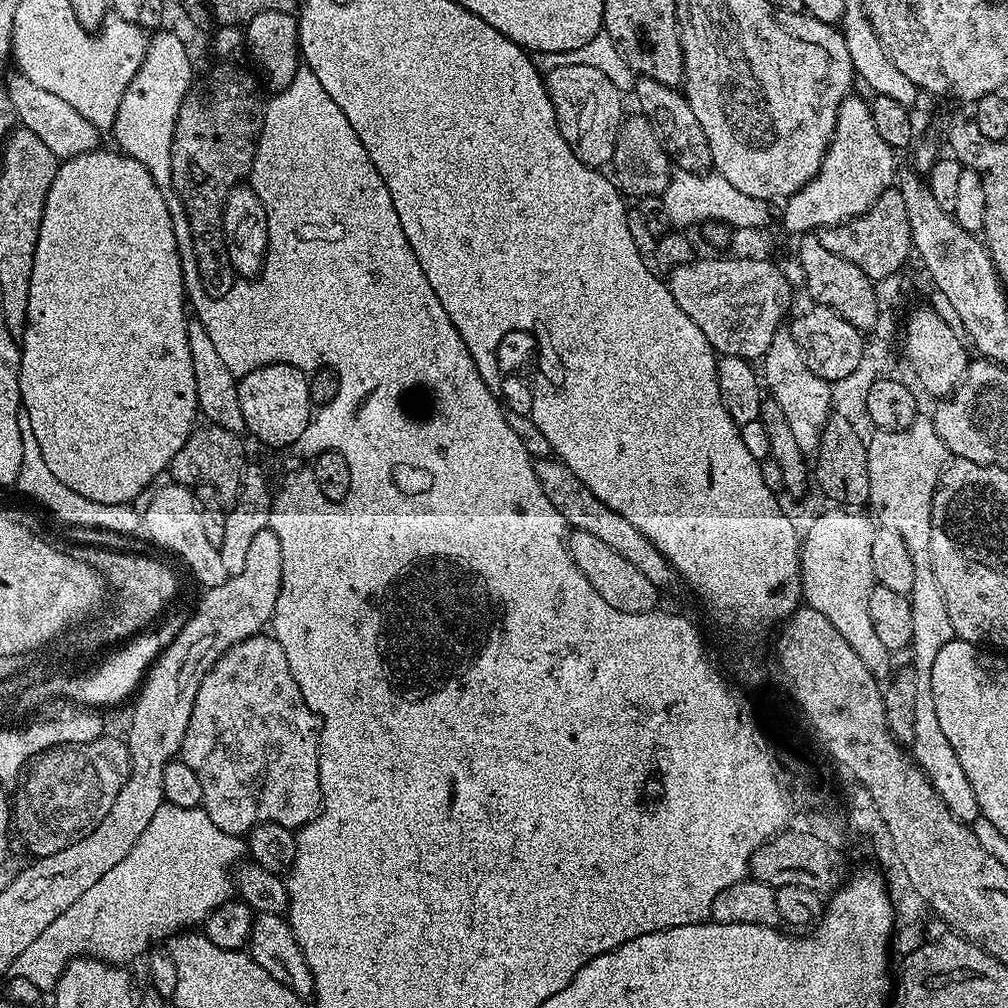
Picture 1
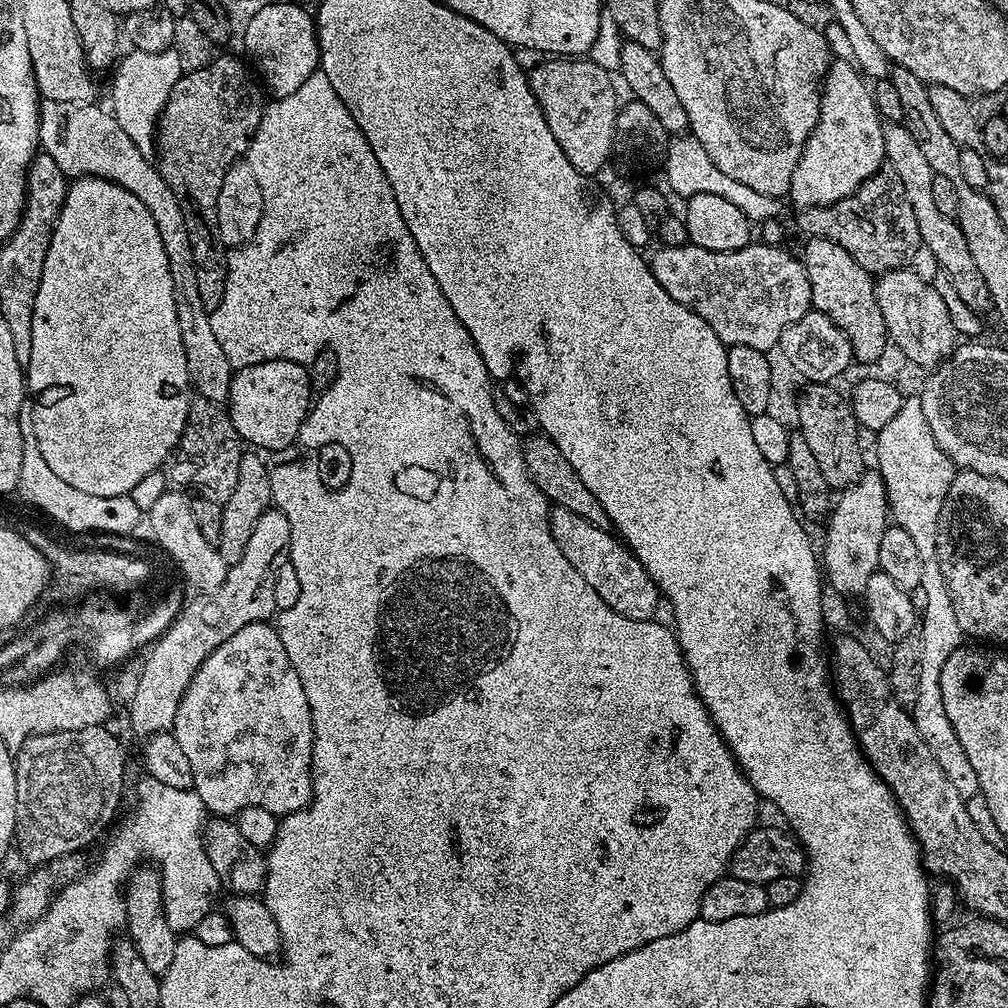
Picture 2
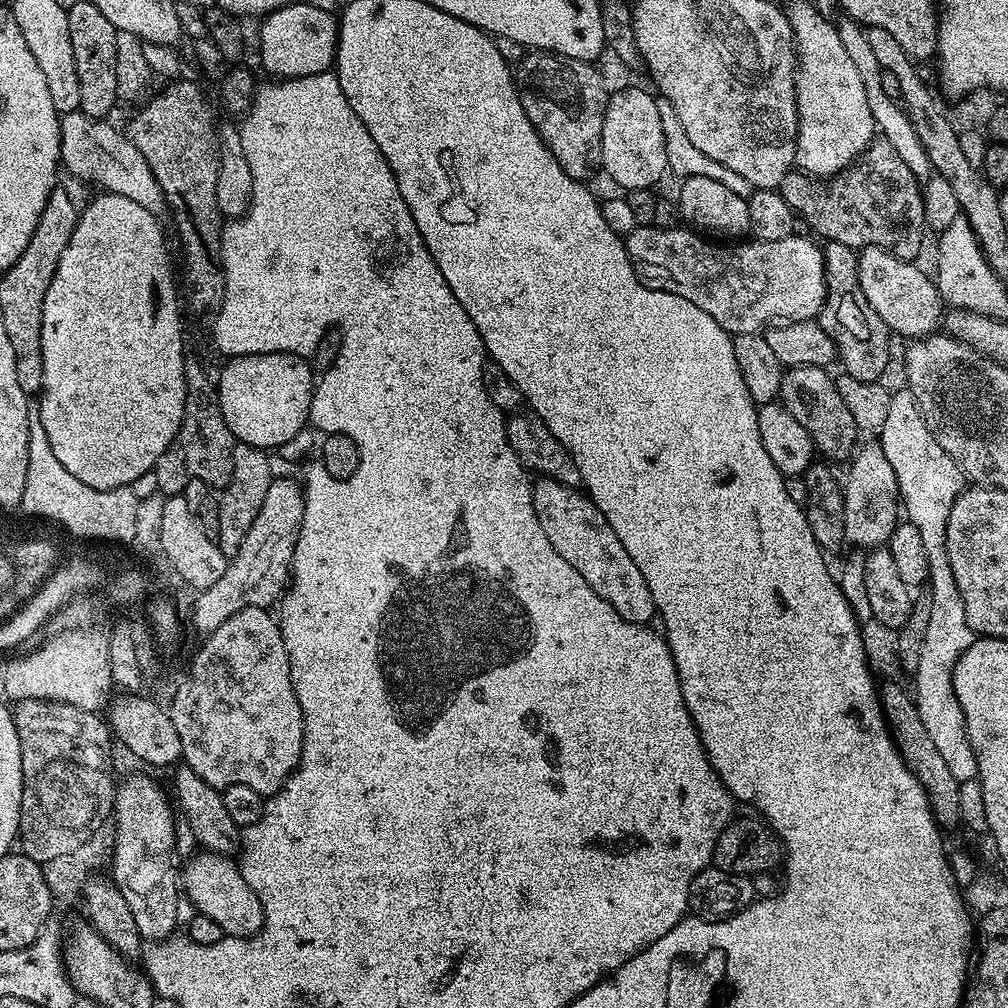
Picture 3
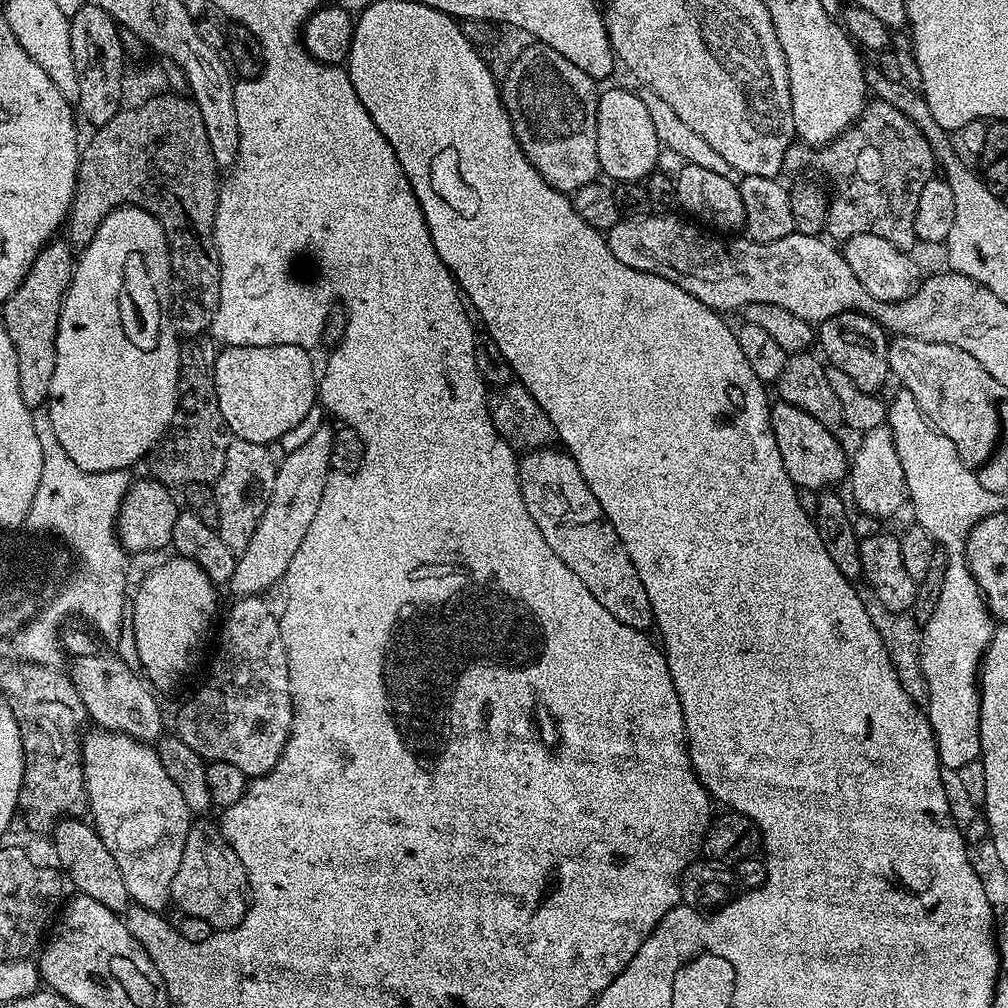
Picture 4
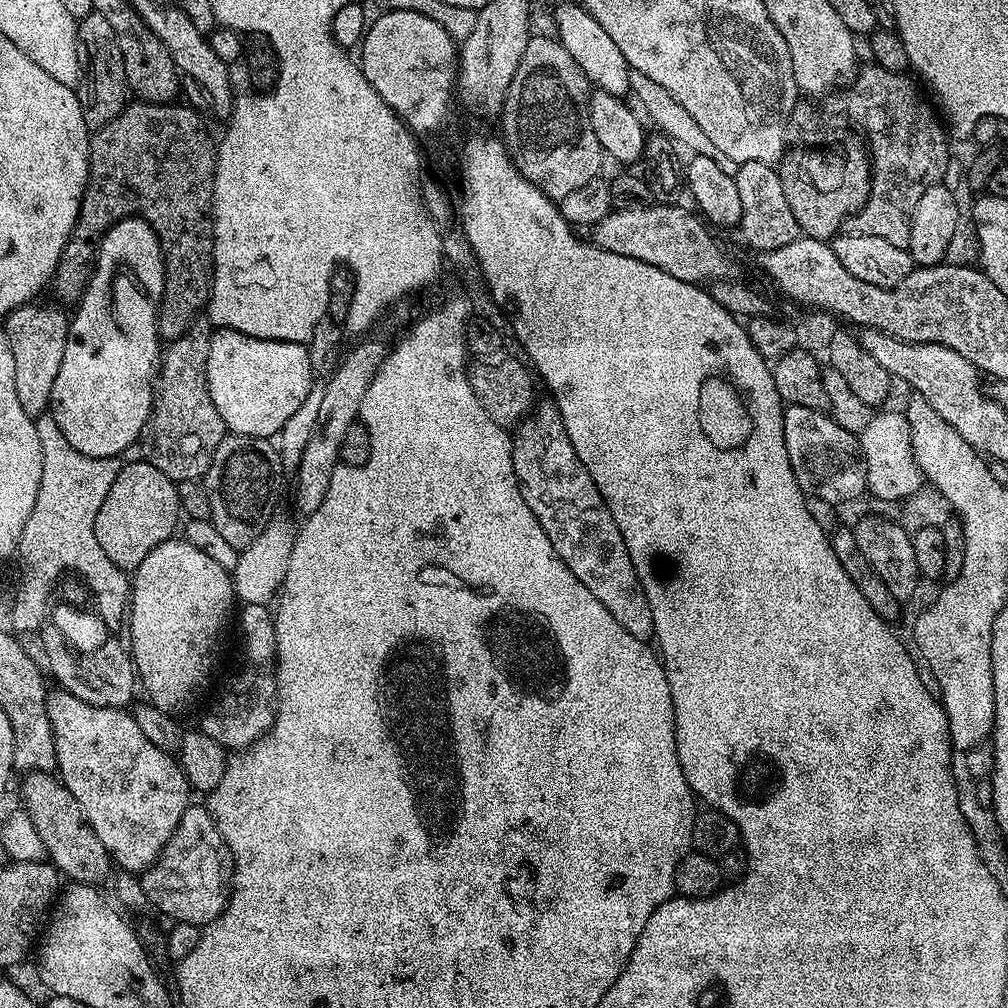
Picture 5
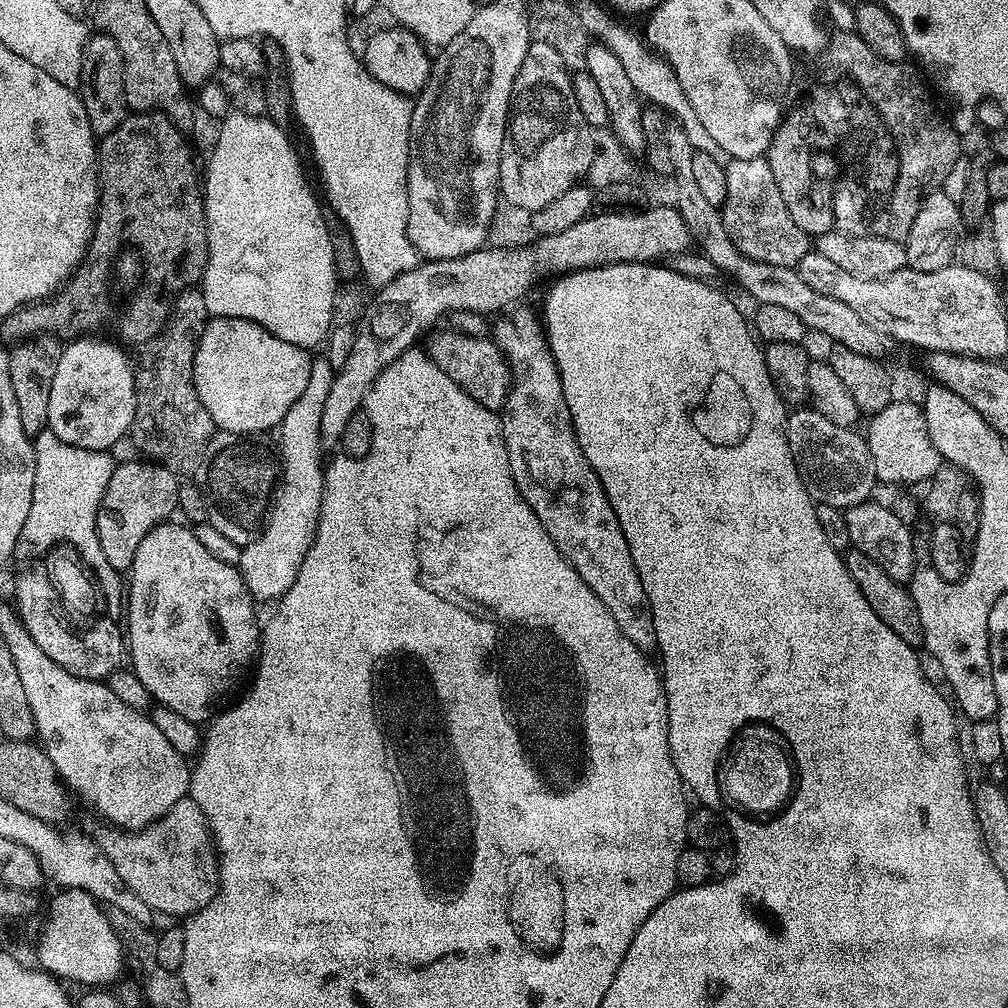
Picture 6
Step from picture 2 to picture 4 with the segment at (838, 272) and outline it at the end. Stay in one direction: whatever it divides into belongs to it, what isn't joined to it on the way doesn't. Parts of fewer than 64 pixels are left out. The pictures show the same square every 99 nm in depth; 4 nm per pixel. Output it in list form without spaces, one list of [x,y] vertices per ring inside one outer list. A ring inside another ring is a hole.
[[[843,312],[834,314],[834,318],[822,320],[818,325],[818,348],[823,359],[831,367],[842,370],[842,374],[850,377],[850,382],[858,386],[858,390],[879,393],[880,387],[890,380],[888,367],[889,333],[884,327],[867,316],[865,312]]]

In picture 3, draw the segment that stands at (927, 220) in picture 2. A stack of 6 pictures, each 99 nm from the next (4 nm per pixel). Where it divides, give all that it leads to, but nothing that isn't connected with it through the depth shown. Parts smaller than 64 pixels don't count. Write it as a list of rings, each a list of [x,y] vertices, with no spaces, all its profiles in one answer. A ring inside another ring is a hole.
[[[841,15],[839,19],[835,21],[836,29],[842,38],[842,46],[845,48],[846,54],[850,54],[854,66],[858,66],[858,75],[862,78],[862,86],[866,86],[870,114],[874,118],[879,135],[886,142],[890,142],[890,146],[894,146],[894,150],[898,150],[898,158],[902,158],[902,162],[906,162],[906,166],[910,166],[910,170],[917,180],[921,182],[927,180],[929,176],[933,175],[932,163],[926,158],[926,150],[922,150],[922,142],[910,122],[908,113],[897,100],[888,97],[883,92],[881,68],[878,66],[878,58],[874,58],[874,53],[870,51],[870,45],[866,42],[864,28],[850,16]]]

